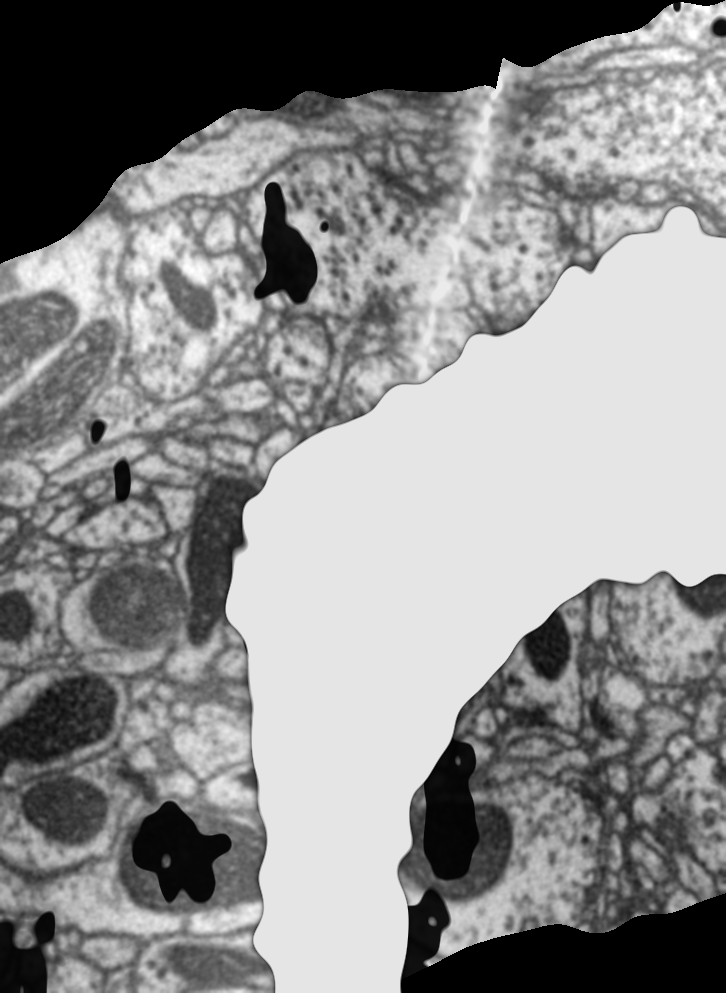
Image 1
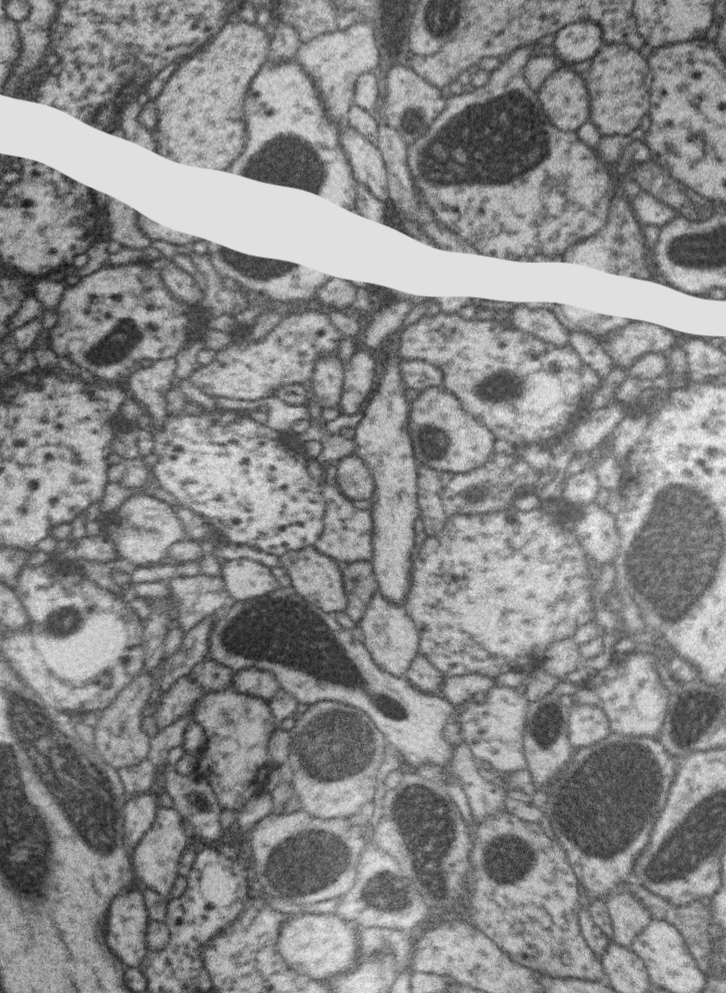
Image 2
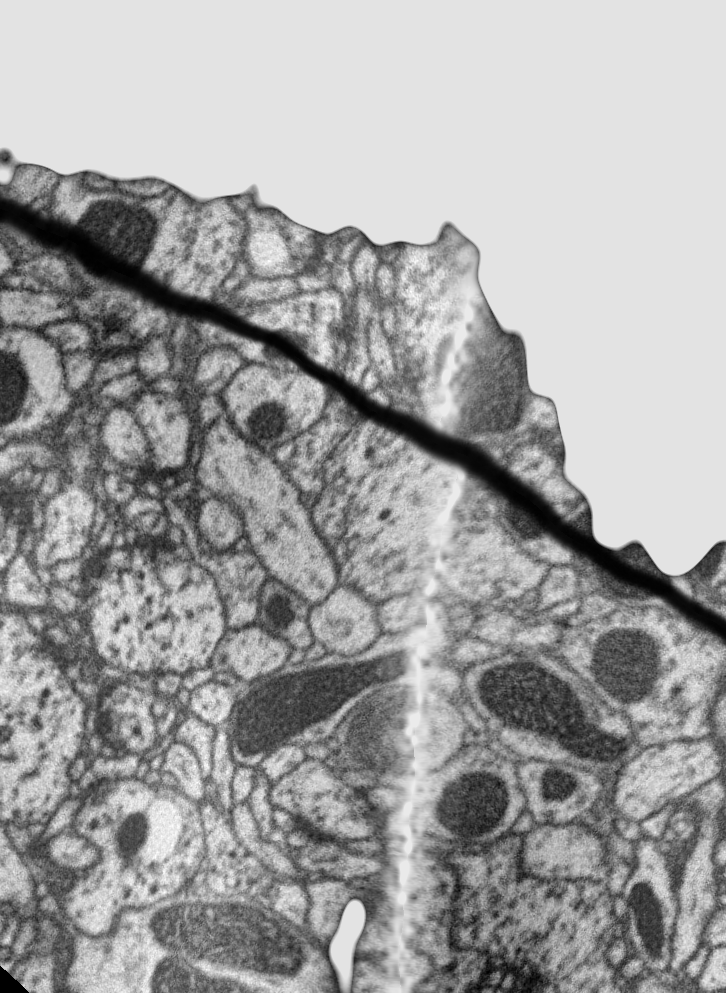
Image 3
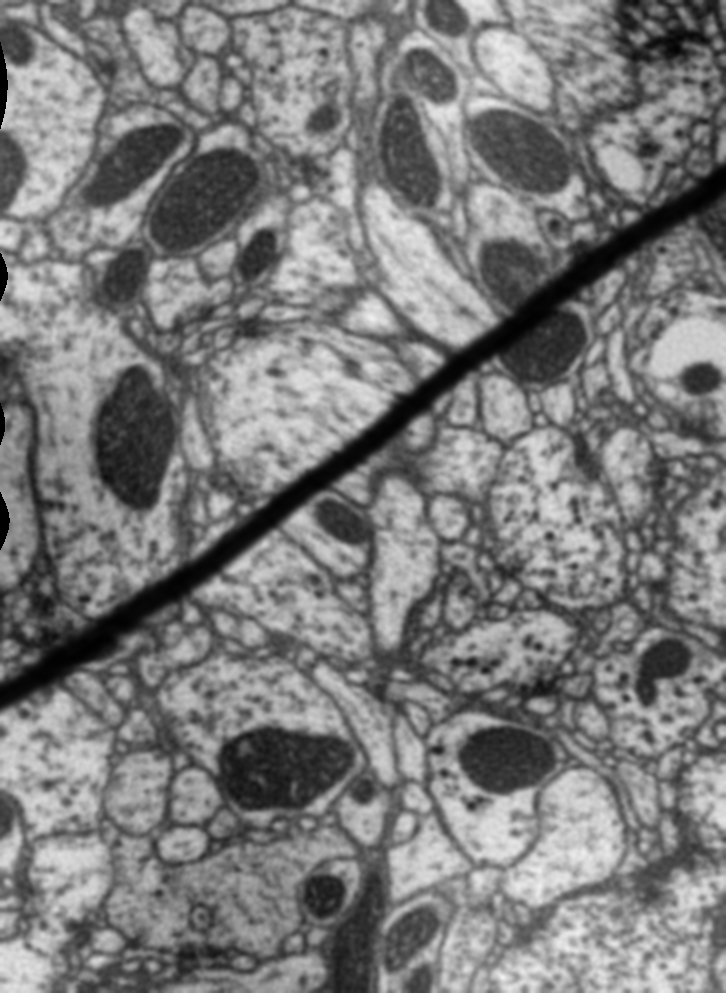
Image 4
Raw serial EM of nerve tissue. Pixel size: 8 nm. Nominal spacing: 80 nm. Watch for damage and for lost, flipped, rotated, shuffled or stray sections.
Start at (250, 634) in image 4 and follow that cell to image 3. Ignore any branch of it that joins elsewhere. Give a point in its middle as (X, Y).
(254, 289)

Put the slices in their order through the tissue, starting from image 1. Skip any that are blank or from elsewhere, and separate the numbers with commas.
1, 3, 2, 4

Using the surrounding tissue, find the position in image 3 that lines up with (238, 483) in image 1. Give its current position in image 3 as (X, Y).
(245, 726)

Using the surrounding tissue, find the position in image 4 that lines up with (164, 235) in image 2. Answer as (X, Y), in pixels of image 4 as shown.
(603, 774)

